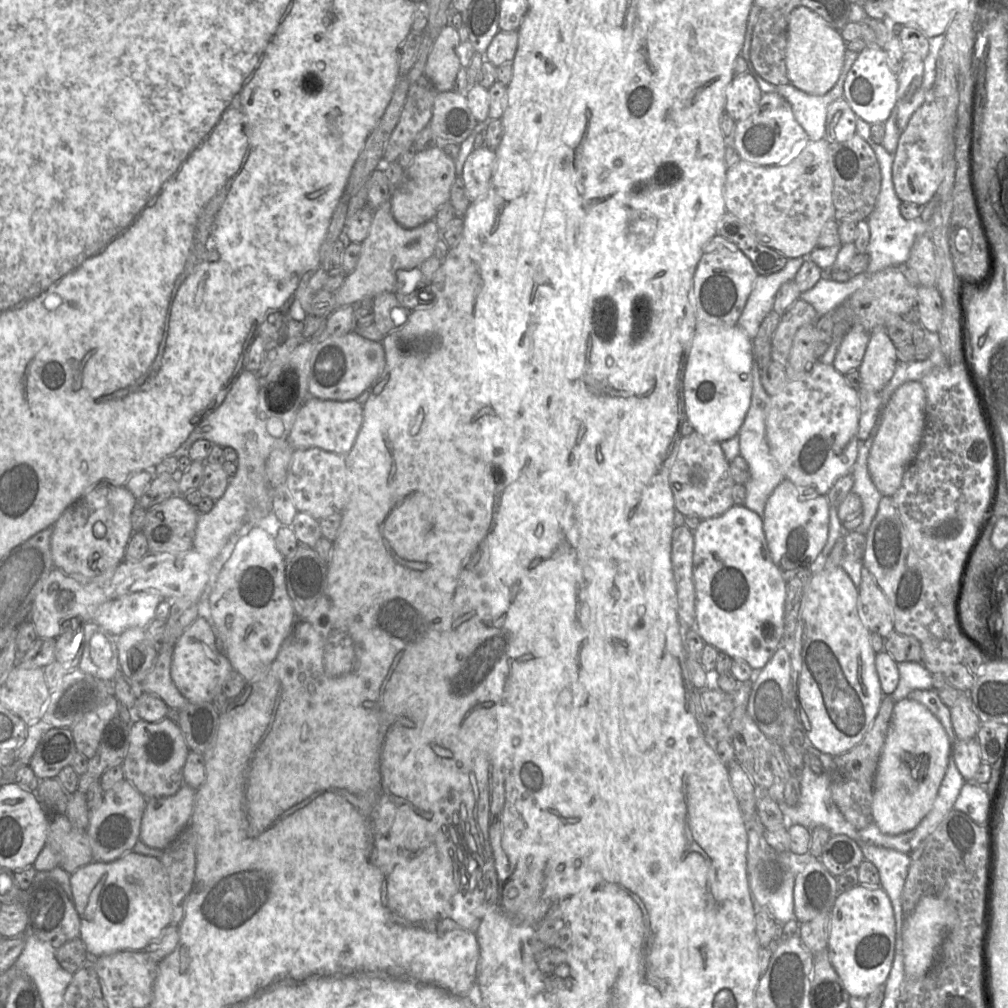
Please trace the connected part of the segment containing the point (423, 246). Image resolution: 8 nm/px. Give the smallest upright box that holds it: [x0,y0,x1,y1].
[335,201,440,306]

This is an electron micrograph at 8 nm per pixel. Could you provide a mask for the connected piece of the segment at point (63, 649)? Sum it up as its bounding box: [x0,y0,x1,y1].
[56,620,84,673]

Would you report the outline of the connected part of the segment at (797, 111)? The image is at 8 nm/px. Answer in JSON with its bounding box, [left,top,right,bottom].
[748,49,859,140]

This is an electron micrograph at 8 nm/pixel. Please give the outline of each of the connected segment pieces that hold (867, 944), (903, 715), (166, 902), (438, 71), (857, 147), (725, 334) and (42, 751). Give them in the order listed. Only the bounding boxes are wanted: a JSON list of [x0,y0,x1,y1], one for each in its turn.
[[827,884,896,998],[872,697,951,835],[70,851,172,956],[424,25,461,92],[829,133,881,222],[683,325,752,443],[29,727,78,778]]

